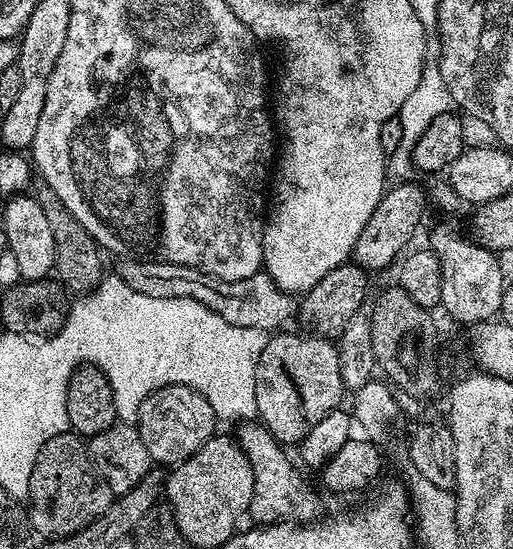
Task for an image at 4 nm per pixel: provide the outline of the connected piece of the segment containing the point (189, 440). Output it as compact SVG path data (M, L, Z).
M180 384L157 389L145 402L141 402L137 427L142 442L159 466L174 466L188 460L210 436L216 435L217 417L213 406L197 390Z

